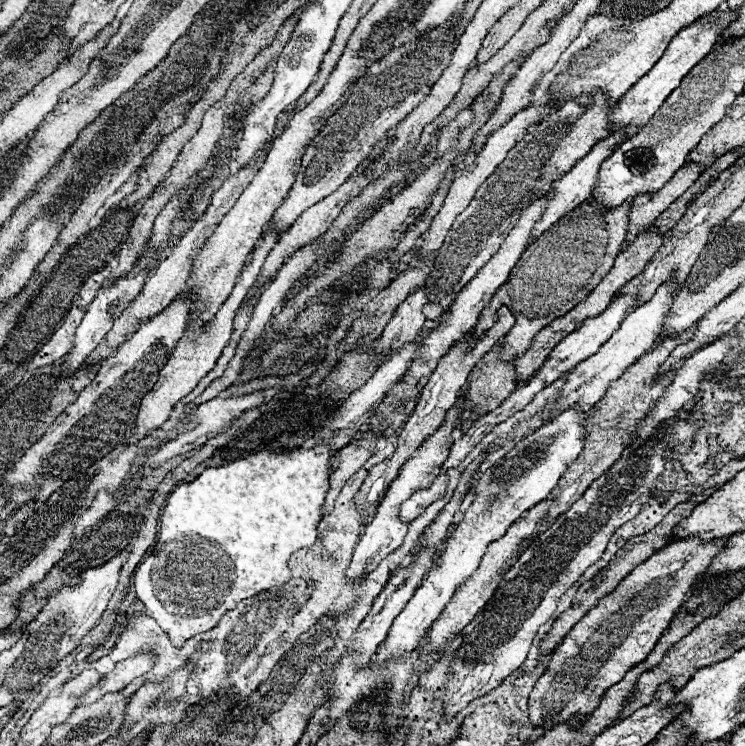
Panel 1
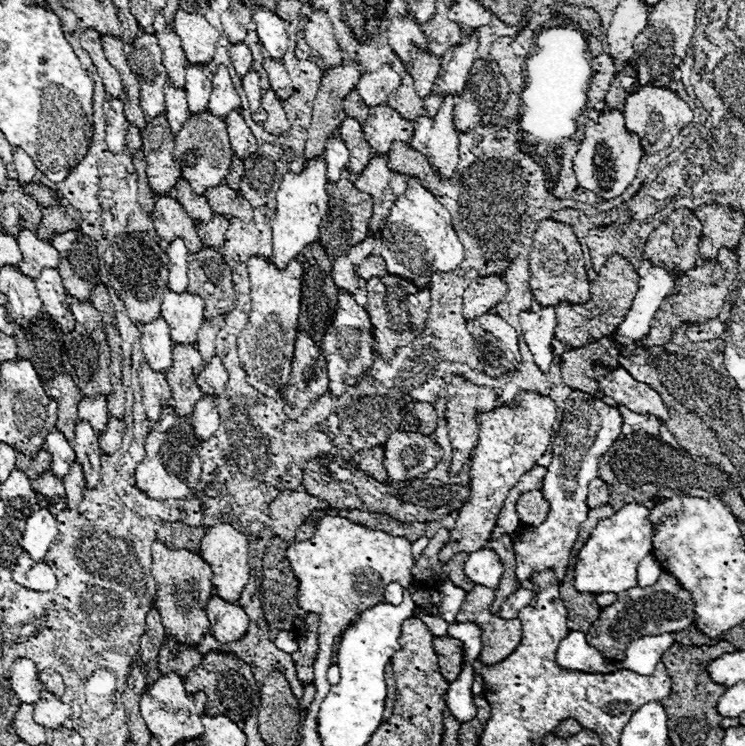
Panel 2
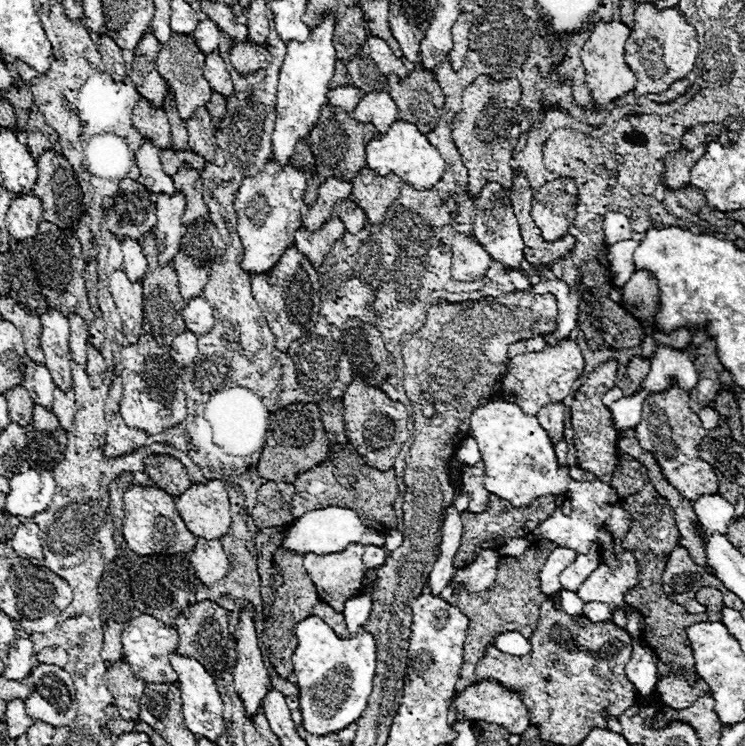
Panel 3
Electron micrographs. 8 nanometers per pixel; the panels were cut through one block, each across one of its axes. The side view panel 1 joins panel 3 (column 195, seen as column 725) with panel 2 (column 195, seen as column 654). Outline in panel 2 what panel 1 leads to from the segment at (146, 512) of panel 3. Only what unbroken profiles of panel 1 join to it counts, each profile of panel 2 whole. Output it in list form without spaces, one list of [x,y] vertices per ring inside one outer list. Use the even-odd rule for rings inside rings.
[[[160,540],[152,542],[152,576],[156,580],[156,608],[164,628],[184,644],[198,644],[210,628],[206,604],[214,594],[212,570],[206,560],[186,548],[168,548]]]

